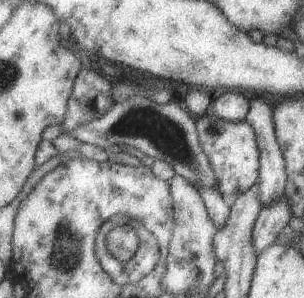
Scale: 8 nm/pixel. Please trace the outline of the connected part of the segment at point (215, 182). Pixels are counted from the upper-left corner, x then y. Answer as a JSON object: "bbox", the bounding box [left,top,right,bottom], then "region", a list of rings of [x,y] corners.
{"bbox":[68,96,219,190],"region":[[[135,96],[129,98],[129,102],[119,102],[106,112],[101,118],[84,124],[68,132],[81,143],[90,143],[108,150],[111,146],[125,148],[134,146],[154,160],[164,160],[173,166],[175,174],[184,176],[200,188],[215,188],[219,190],[219,178],[213,170],[213,164],[207,156],[207,152],[201,144],[201,138],[197,126],[198,118],[193,116],[186,108],[183,110],[177,99],[170,103],[157,104],[149,98]]]}

